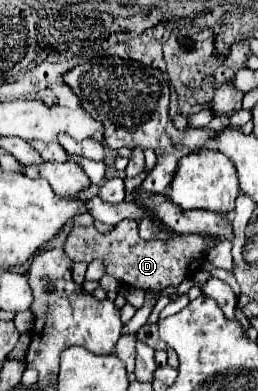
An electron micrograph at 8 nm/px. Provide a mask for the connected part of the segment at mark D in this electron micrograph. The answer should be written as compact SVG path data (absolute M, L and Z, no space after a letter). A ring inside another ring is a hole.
M123 219L115 225L111 233L99 233L95 227L73 227L73 231L67 237L65 253L71 261L85 261L91 263L95 259L101 259L105 263L107 275L115 277L117 281L159 293L165 287L179 287L179 283L201 269L201 265L207 259L207 253L219 243L217 237L197 237L197 235L173 235L169 239L141 239L139 237L139 221L135 219Z

